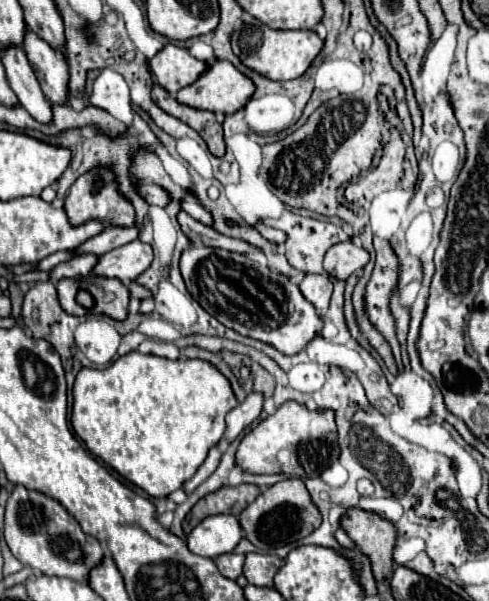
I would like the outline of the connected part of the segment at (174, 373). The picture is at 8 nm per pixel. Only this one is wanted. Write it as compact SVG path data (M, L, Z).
M131 351L111 363L107 369L81 369L73 385L71 423L87 449L111 465L121 477L141 487L151 497L167 497L191 479L205 461L207 451L219 443L225 433L225 415L239 401L229 379L203 359L165 359Z

